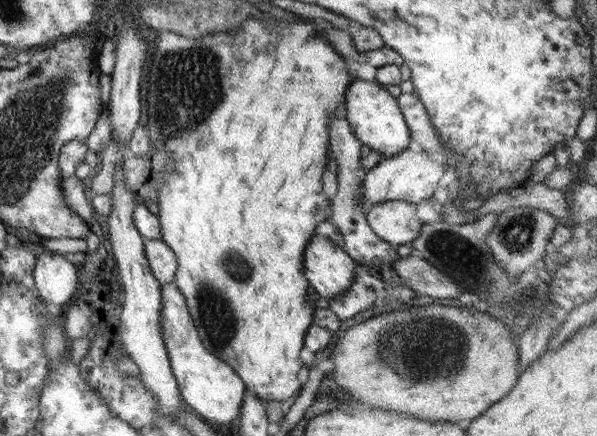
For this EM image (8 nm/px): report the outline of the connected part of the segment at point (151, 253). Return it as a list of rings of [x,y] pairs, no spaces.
[[[144,239],[144,251],[151,274],[161,283],[173,281],[177,270],[177,257],[169,245],[159,239]]]

